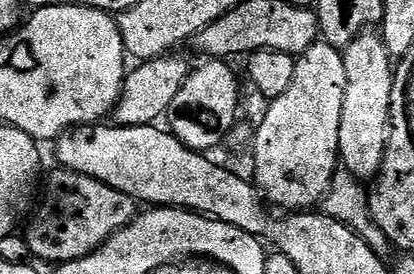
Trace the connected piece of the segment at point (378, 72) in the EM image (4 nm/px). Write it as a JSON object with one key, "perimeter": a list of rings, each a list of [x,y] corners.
{"perimeter":[[[367,31],[348,46],[344,51],[344,71],[348,75],[348,87],[344,99],[344,115],[340,115],[338,156],[341,164],[349,167],[350,174],[366,179],[366,176],[371,176],[372,171],[381,169],[386,154],[394,86],[395,66],[390,52],[386,50],[386,44],[377,32]]]}

